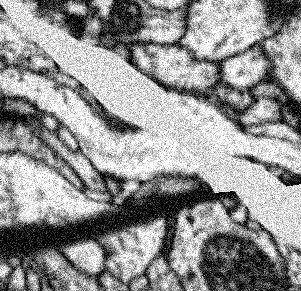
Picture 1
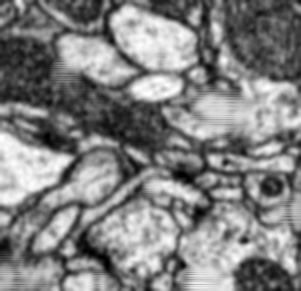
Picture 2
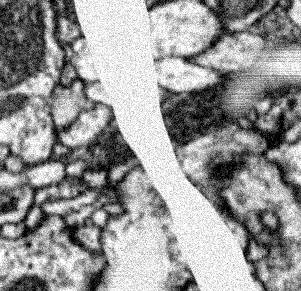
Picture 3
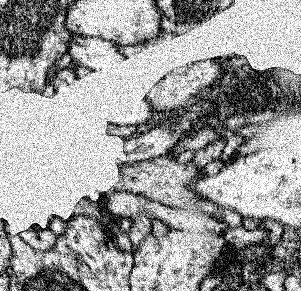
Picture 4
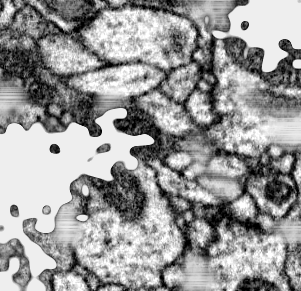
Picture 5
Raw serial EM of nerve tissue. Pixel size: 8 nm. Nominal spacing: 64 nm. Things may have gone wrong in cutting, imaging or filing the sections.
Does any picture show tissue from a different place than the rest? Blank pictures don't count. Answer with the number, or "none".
none

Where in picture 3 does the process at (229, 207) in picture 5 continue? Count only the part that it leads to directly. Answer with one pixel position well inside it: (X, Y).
(36, 215)

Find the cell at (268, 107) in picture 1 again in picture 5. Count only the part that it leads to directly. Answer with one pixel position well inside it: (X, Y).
(198, 108)

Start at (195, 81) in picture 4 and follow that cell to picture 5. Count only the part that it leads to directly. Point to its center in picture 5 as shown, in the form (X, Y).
(59, 53)

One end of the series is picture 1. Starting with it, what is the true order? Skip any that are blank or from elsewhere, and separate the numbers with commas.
1, 4, 2, 3, 5

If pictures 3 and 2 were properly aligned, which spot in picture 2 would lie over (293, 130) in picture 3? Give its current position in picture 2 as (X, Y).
(33, 141)

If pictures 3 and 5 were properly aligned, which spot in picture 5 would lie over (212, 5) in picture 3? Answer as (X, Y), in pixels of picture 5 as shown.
(101, 10)

